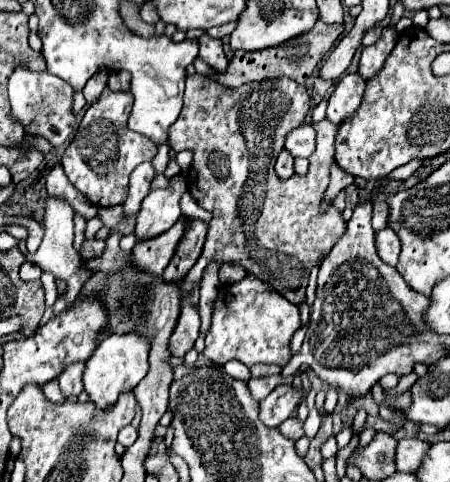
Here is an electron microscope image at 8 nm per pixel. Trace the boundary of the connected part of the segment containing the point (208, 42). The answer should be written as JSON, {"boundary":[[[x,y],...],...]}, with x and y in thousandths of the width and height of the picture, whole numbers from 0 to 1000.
{"boundary":[[[464,73],[442,77],[442,118],[464,131],[478,147],[500,147],[509,135],[509,122],[496,106],[496,89]]]}

